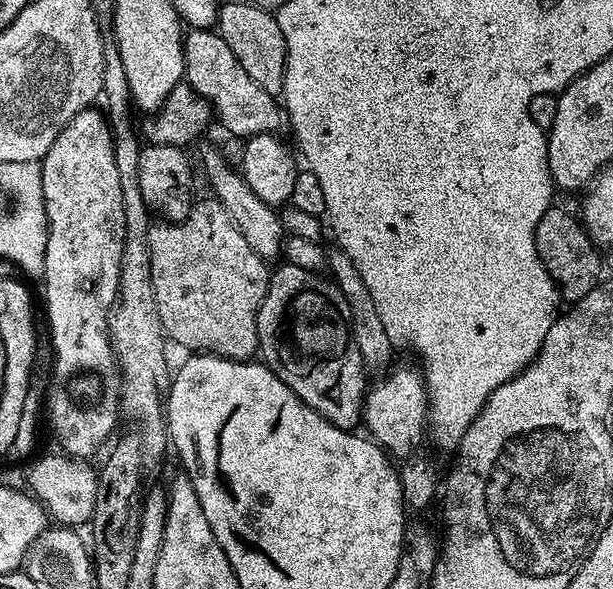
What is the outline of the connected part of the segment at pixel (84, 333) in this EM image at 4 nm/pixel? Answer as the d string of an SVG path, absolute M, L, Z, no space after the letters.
M88 107L71 120L57 135L55 142L49 147L49 151L42 159L43 166L43 201L47 212L47 246L45 247L45 259L43 260L43 297L47 300L47 321L51 324L51 345L55 348L55 370L51 373L51 386L45 395L45 413L51 416L51 425L63 444L62 452L75 459L91 459L91 456L107 441L107 436L115 429L115 424L121 421L119 407L119 363L115 359L115 352L111 350L111 338L107 335L107 322L111 316L111 310L115 302L119 300L119 276L121 275L121 251L125 231L125 211L121 203L121 179L117 179L117 163L113 159L113 147L115 142L111 139L111 127L108 118L98 108Z

